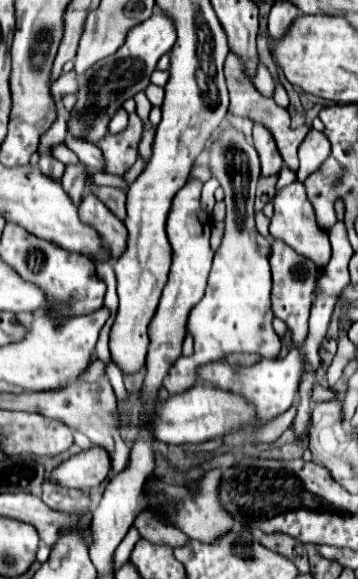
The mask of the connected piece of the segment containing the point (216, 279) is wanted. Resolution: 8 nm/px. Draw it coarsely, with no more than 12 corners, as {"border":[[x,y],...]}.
{"border":[[226,120],[210,140],[226,232],[188,318],[170,394],[230,352],[276,358],[270,240],[254,226],[258,152]]}

